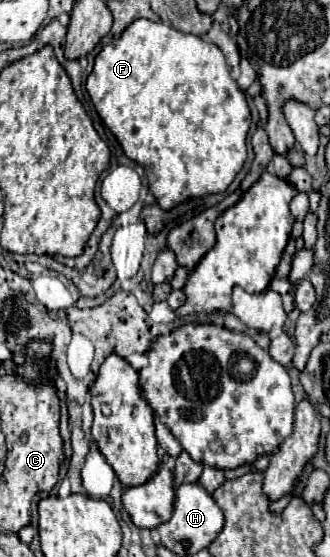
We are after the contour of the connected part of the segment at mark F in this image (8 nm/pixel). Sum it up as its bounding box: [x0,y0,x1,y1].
[85,18,251,210]

